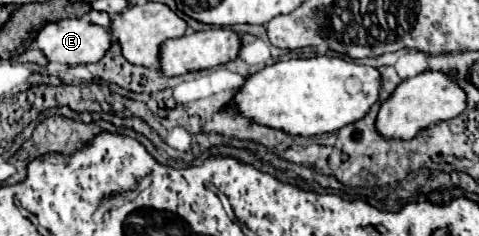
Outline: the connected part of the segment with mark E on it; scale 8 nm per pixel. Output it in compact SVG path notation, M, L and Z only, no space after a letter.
M61 19L55 23L47 23L35 37L35 47L39 51L43 51L43 55L47 57L49 63L55 65L79 65L79 63L95 63L99 61L105 51L111 47L111 35L109 29L99 27L99 25L91 25L83 19Z

